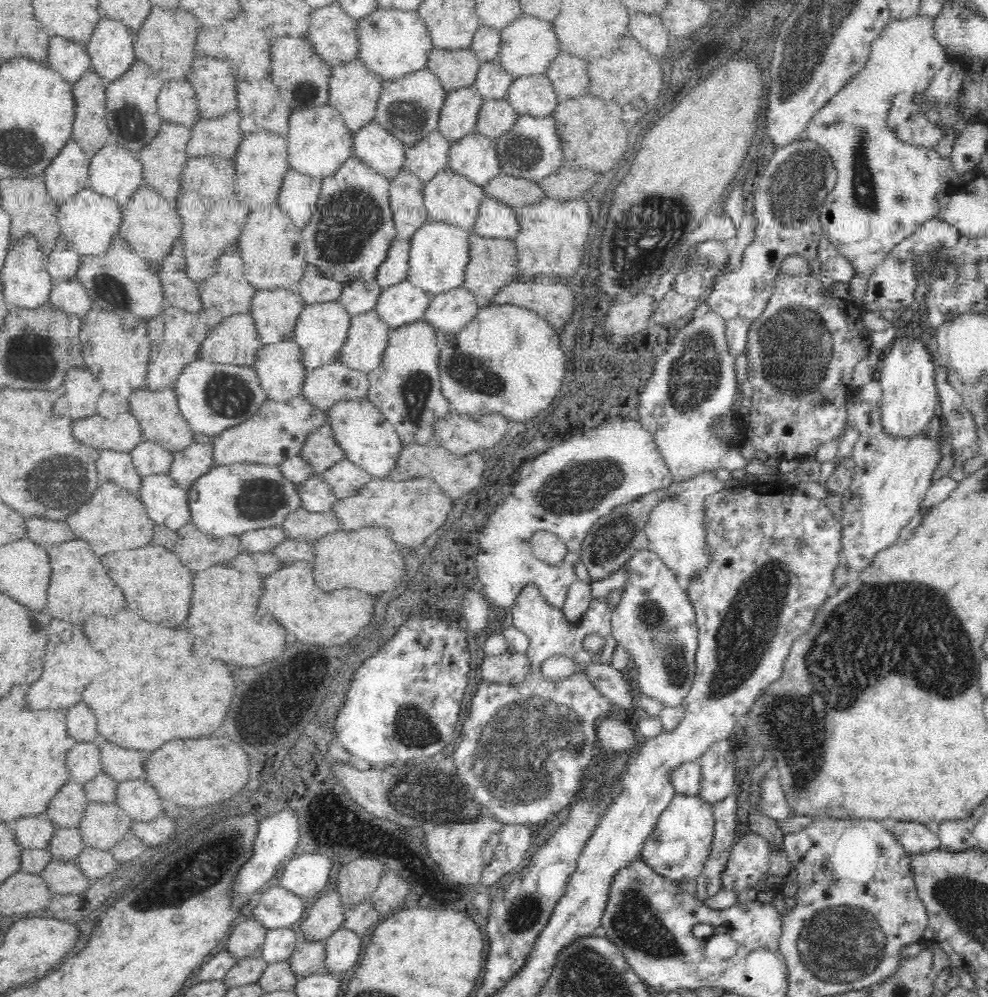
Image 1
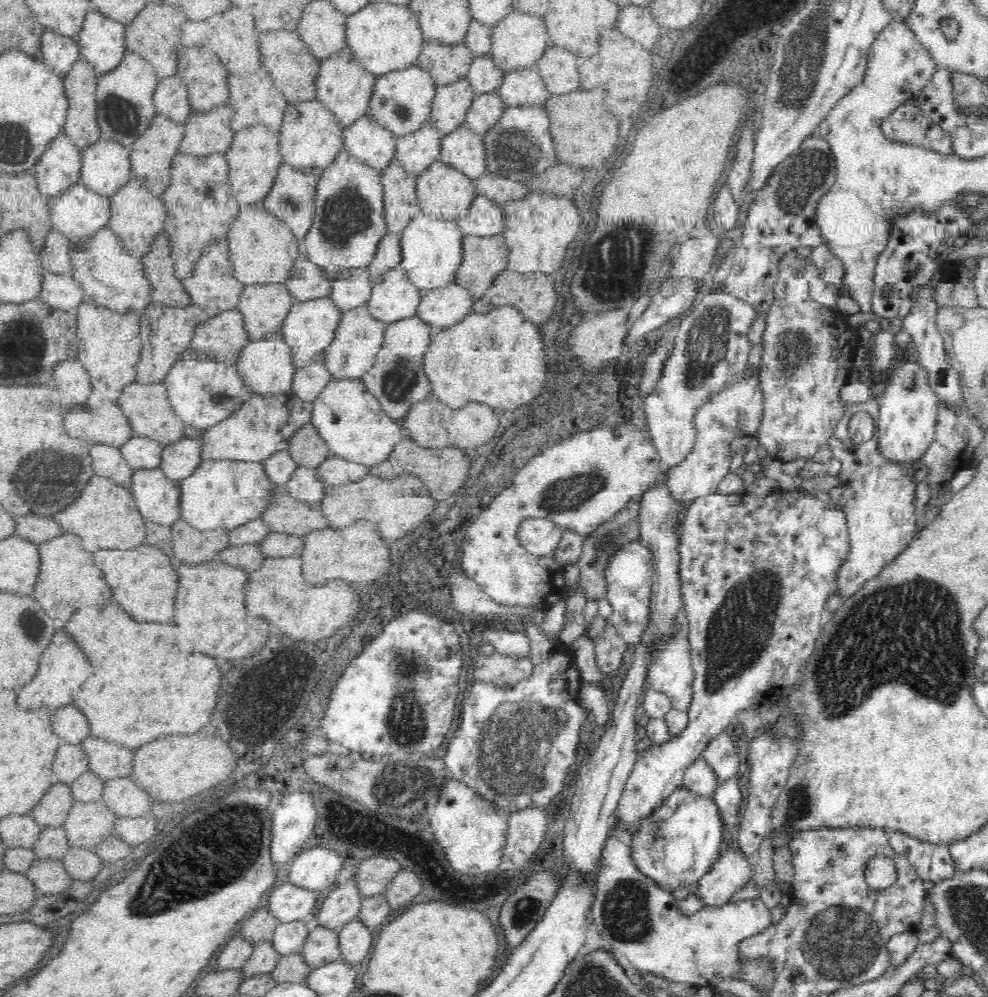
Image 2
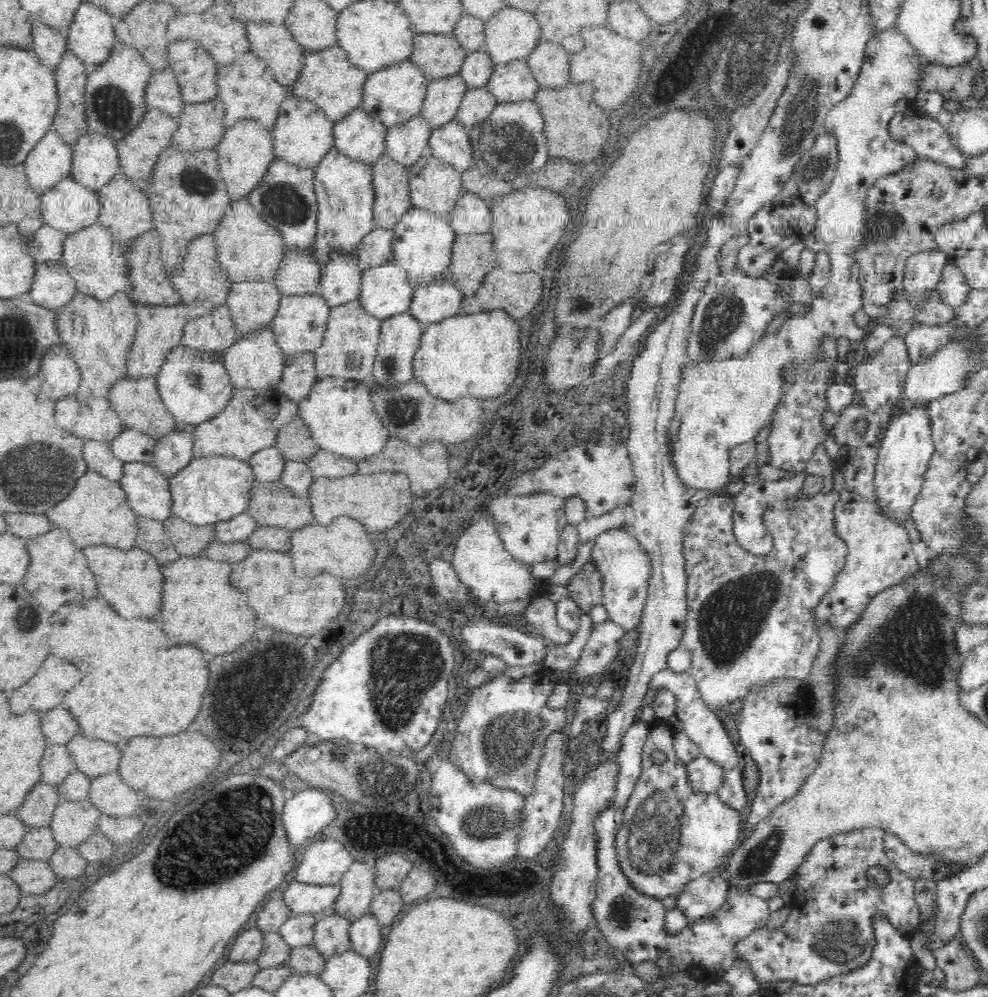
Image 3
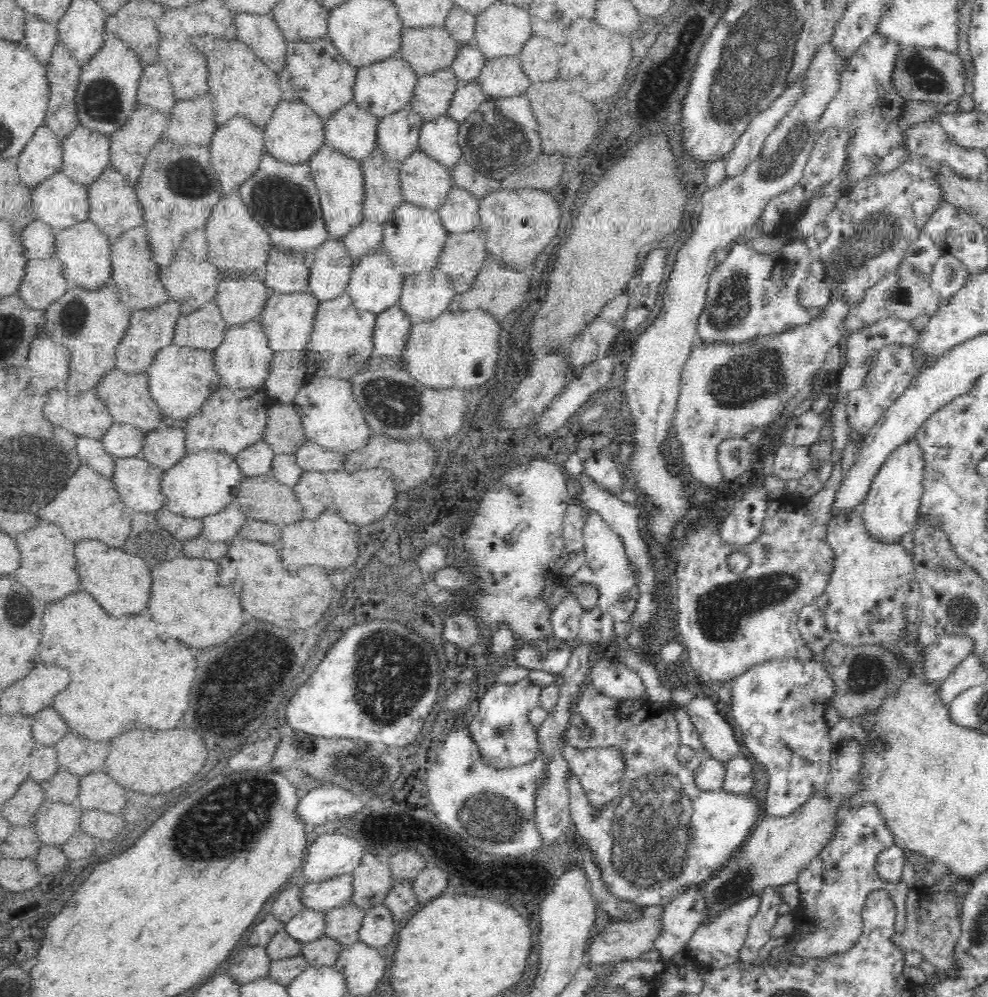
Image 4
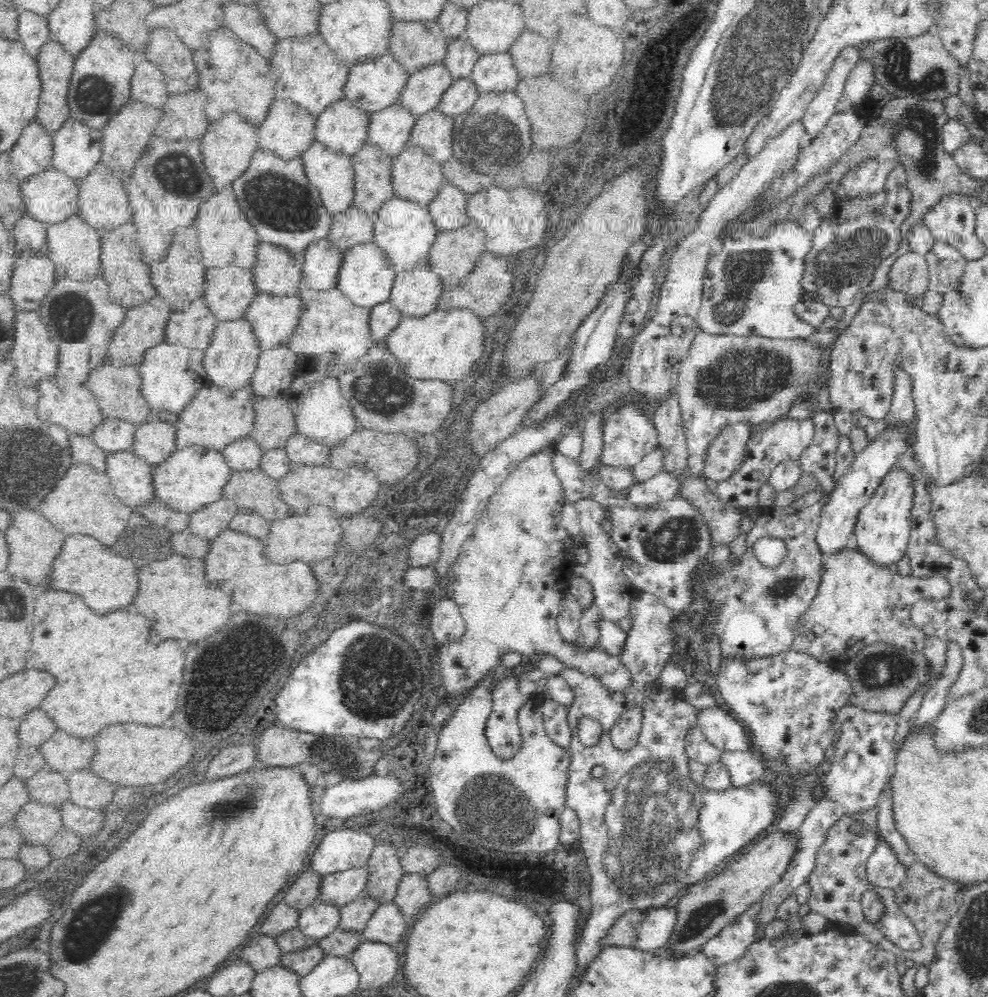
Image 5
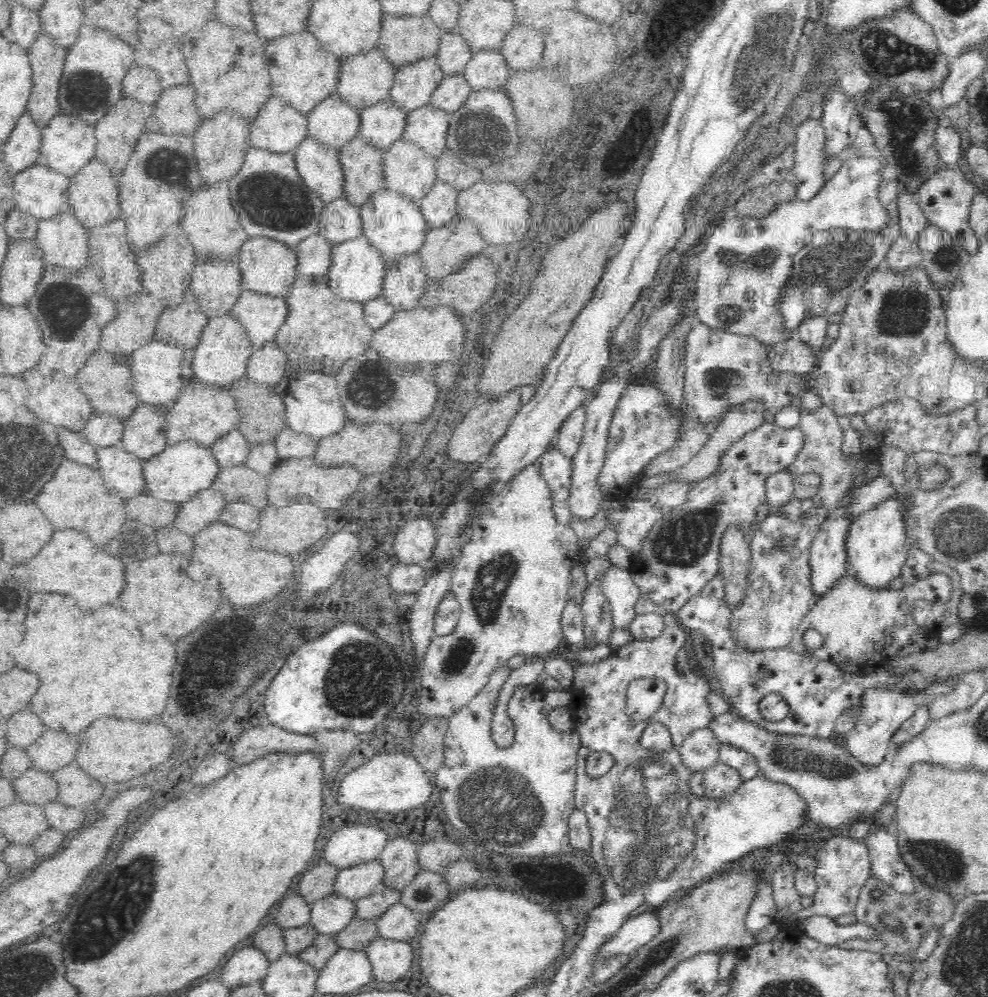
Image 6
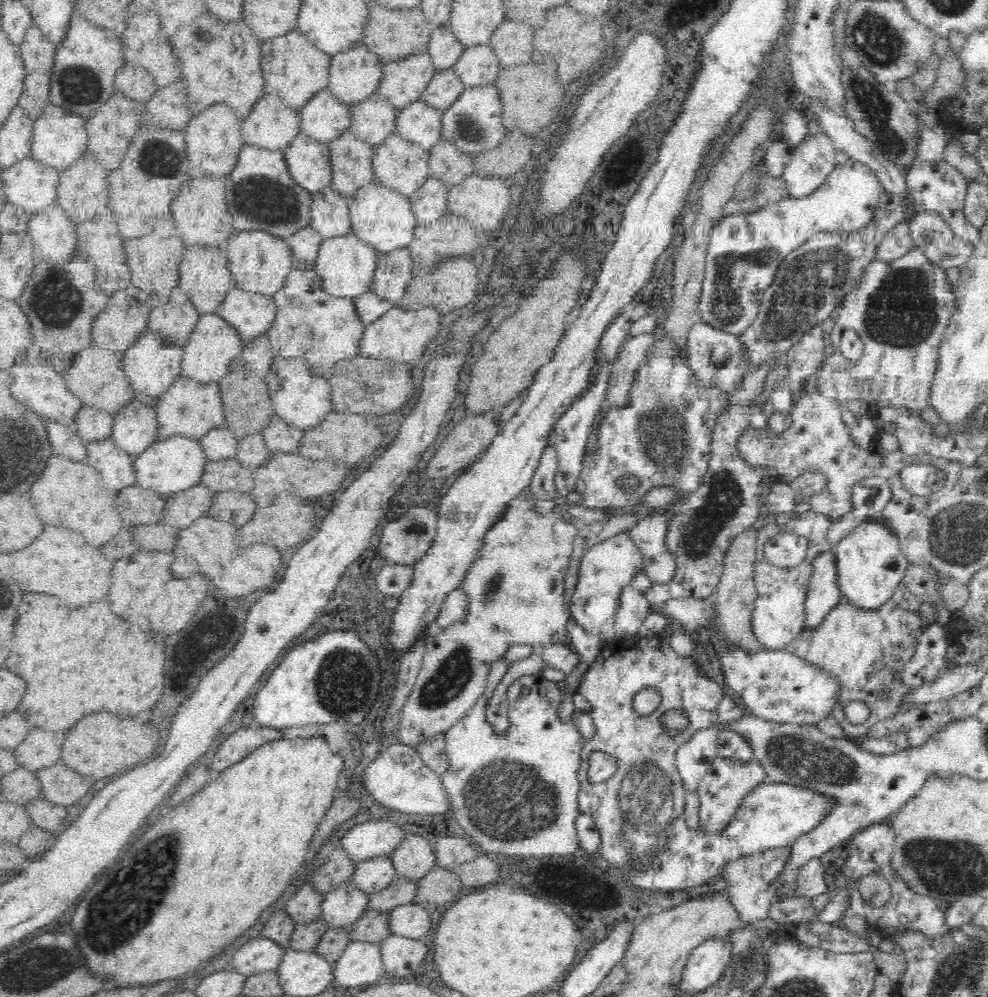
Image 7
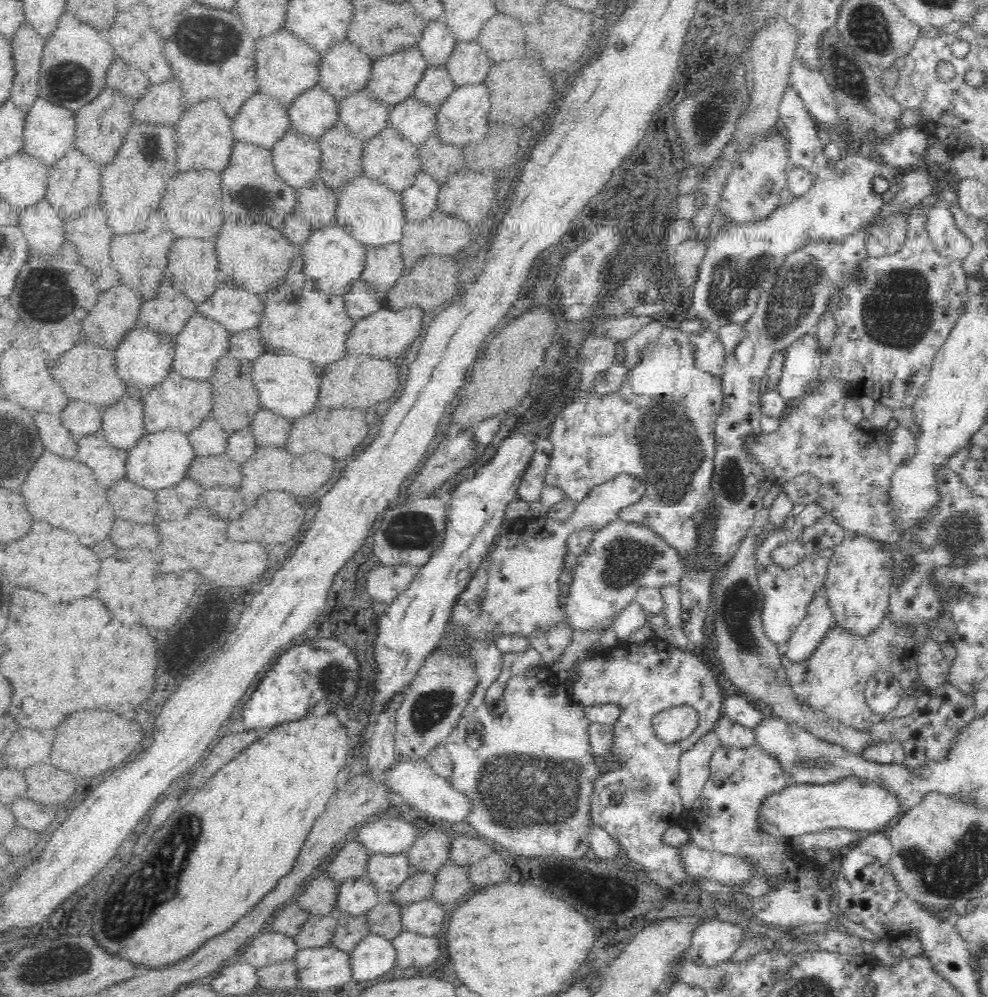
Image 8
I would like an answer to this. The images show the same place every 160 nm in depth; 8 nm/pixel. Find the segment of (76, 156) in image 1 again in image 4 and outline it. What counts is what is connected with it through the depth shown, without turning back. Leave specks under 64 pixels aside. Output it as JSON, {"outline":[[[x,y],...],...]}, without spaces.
{"outline":[[[42,125],[34,130],[34,136],[17,157],[18,176],[22,184],[34,186],[46,180],[50,174],[61,172],[61,138]]]}

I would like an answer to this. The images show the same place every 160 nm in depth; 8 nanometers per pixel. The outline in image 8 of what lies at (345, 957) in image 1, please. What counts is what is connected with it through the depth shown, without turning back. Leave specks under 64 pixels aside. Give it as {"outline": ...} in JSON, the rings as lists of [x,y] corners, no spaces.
{"outline":[[[433,897],[402,906],[402,924],[406,931],[424,936],[436,936],[446,924],[446,910]]]}

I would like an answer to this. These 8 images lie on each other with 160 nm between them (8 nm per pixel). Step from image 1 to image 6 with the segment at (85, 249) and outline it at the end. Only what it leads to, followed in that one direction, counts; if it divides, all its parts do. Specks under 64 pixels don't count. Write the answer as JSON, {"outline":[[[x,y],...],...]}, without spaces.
{"outline":[[[36,162],[14,176],[14,202],[36,218],[50,218],[66,209],[68,178]]]}

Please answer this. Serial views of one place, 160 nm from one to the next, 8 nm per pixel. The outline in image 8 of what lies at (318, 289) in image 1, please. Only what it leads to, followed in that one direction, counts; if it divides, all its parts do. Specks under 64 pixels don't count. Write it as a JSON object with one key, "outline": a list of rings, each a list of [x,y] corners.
{"outline":[[[228,220],[228,226],[224,226],[224,232],[218,234],[216,242],[216,254],[218,254],[218,270],[228,274],[234,286],[245,288],[246,291],[262,297],[275,288],[278,288],[278,281],[281,281],[293,259],[294,245],[291,245],[280,229],[275,229],[268,222],[256,221],[254,224],[246,222],[236,222],[232,224]]]}

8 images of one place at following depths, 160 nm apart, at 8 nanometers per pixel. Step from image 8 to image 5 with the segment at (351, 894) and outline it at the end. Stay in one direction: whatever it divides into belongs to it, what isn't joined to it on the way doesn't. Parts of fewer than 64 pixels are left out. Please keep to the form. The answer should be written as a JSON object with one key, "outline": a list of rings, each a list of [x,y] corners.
{"outline":[[[316,899],[311,906],[300,912],[298,928],[306,936],[326,938],[340,927],[341,908],[324,899]]]}

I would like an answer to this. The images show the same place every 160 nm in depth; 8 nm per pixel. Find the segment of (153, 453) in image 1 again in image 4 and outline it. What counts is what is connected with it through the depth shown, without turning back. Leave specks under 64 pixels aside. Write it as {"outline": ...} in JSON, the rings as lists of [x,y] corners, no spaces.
{"outline":[[[117,420],[102,436],[101,442],[106,452],[114,457],[140,456],[143,447],[143,433],[138,426],[121,424]]]}

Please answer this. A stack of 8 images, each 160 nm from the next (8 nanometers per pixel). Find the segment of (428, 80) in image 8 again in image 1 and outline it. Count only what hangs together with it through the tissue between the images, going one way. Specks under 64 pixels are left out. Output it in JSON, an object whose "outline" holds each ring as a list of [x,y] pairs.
{"outline":[[[506,98],[484,101],[476,118],[475,130],[488,139],[494,140],[502,136],[502,131],[512,128],[516,118],[518,113]]]}

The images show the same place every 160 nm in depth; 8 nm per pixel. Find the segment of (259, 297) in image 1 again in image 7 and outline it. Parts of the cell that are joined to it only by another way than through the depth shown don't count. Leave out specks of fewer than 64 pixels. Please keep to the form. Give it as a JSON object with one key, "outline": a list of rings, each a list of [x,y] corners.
{"outline":[[[186,246],[182,260],[178,264],[180,278],[178,288],[184,291],[189,302],[196,307],[199,314],[214,312],[215,308],[225,299],[226,293],[234,286],[230,271],[227,269],[228,260],[225,250],[208,250],[200,246]]]}

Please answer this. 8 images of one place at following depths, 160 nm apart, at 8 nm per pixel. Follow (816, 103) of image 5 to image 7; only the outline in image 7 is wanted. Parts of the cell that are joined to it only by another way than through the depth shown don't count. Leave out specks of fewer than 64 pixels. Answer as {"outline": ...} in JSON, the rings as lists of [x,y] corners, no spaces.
{"outline":[[[824,133],[811,135],[802,142],[798,148],[792,150],[792,160],[785,165],[781,179],[785,183],[786,191],[790,193],[789,197],[803,198],[809,196],[814,190],[817,190],[824,180],[828,178],[834,170],[834,160],[836,152],[834,142]]]}

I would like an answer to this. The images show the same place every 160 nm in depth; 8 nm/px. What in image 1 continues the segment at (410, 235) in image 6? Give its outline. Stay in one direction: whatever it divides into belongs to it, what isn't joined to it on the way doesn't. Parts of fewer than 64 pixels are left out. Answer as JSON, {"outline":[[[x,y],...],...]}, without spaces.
{"outline":[[[426,220],[408,241],[409,260],[406,278],[408,282],[430,295],[444,293],[458,285],[462,286],[470,252],[468,234],[462,228],[450,226],[446,222]]]}

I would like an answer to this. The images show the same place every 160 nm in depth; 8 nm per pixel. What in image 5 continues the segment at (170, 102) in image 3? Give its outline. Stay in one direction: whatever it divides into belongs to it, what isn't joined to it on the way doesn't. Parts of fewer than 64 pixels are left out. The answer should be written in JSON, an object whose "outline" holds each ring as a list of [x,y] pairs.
{"outline":[[[150,62],[138,64],[136,72],[129,84],[130,100],[144,102],[154,108],[162,110],[169,97],[164,83],[162,71],[154,68]]]}

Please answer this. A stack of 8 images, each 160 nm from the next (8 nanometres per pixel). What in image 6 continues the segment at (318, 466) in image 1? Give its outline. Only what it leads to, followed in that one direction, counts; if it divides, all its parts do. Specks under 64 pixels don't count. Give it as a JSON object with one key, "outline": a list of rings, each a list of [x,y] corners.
{"outline":[[[246,375],[228,386],[228,390],[235,400],[235,409],[239,413],[238,430],[250,445],[250,448],[261,443],[267,443],[268,441],[273,443],[276,433],[286,427],[284,402],[281,395],[275,395],[274,388],[257,385],[248,379]]]}

